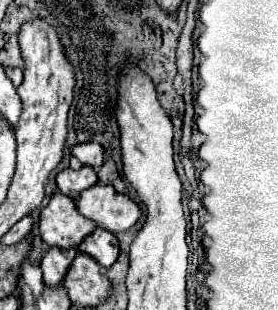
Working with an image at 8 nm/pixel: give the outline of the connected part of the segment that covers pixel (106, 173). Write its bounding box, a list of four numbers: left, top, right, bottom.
[98,160,126,192]

